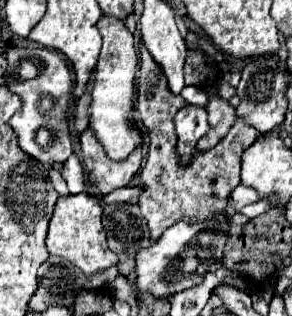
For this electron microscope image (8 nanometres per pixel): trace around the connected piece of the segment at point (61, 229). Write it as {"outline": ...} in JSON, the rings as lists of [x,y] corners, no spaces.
{"outline":[[[79,192],[79,194],[69,194],[69,196],[59,198],[55,204],[53,216],[49,220],[49,228],[47,228],[45,246],[47,246],[49,254],[69,260],[77,268],[81,268],[83,274],[87,274],[87,276],[91,276],[99,270],[105,270],[111,264],[117,264],[117,254],[111,252],[107,246],[105,230],[101,224],[101,210],[103,208],[101,208],[99,200],[95,196],[91,196],[89,192]]]}

